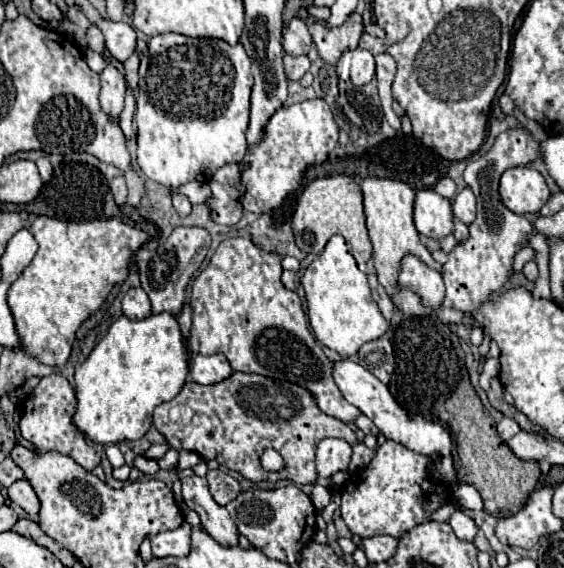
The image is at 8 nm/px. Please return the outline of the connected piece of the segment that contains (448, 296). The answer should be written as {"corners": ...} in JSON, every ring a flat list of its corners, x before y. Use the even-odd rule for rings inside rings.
{"corners":[[519,130,503,132,495,146,483,154,479,160,473,160,465,168,465,182,477,196,477,218,469,224,469,238,459,242,453,252,449,252,449,260,443,266,441,274,445,280,445,300,443,304,461,312,477,312,481,304,489,300,489,296,503,288,511,274,513,256,519,248,527,246,533,236,533,226,525,216,519,216,507,206,503,206,497,186,499,178,507,168,525,166,527,162,539,158,539,144,531,134]]}

